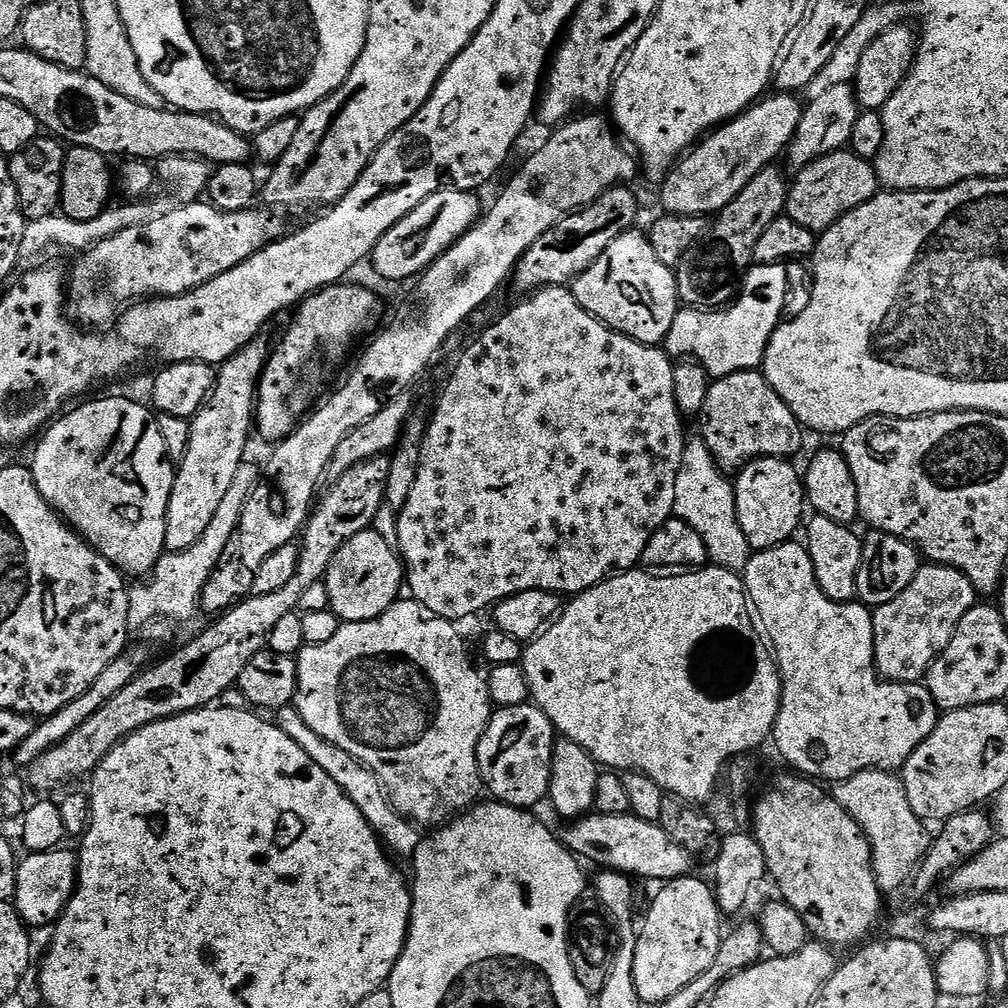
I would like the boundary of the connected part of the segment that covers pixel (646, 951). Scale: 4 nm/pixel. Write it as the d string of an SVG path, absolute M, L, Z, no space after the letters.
M689 874L680 876L677 880L669 880L663 885L664 888L652 900L652 905L648 908L648 913L644 916L644 925L641 926L640 932L636 936L636 949L634 950L634 990L638 990L638 998L641 1005L656 1004L663 1006L667 1000L674 998L674 994L678 994L678 990L682 990L682 986L690 986L690 982L694 982L694 978L698 978L702 974L706 974L706 970L710 970L710 966L716 963L718 958L718 950L722 939L722 931L720 932L720 919L722 913L720 907L716 904L716 893L711 887L708 888L700 880L695 880L695 875Z

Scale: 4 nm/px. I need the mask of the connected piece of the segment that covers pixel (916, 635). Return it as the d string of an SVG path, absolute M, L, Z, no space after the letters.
M925 563L914 574L914 582L886 606L872 613L876 671L893 684L918 684L927 677L932 663L950 646L958 622L978 603L976 587L962 574L945 564Z

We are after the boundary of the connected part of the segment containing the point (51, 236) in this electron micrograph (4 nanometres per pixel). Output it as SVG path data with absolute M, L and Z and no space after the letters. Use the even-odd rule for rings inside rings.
M165 157L163 160L157 161L156 164L157 177L159 181L161 178L166 184L167 192L164 196L139 201L135 203L138 205L130 208L122 206L116 209L114 209L115 207L107 208L98 218L86 221L70 219L63 214L33 220L27 223L24 228L22 246L20 247L21 261L26 264L39 261L42 258L41 254L52 246L85 252L97 245L98 242L112 238L126 229L134 226L148 226L151 222L156 222L164 217L170 210L180 208L182 205L195 204L207 193L213 171L213 165L207 160L197 159L194 161L189 157Z

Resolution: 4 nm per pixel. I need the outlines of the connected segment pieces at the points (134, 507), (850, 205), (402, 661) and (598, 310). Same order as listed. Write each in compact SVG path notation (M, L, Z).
M124 396L92 400L74 409L69 416L61 415L39 437L36 457L30 463L32 480L53 510L79 532L99 556L105 556L129 577L141 578L155 572L157 562L165 555L166 510L176 478L166 442L162 442L162 430L158 430L153 409L148 408Z
M841 150L818 158L810 166L801 169L791 181L788 190L786 214L798 226L817 234L837 224L850 210L862 206L878 195L875 167L869 161L858 158L851 150Z
M400 598L378 618L357 624L341 623L338 634L334 634L334 638L330 638L330 642L326 642L322 646L307 645L296 657L298 686L294 707L300 711L300 716L306 722L306 726L310 726L310 730L314 730L314 734L318 734L318 738L326 738L326 742L338 746L338 750L346 750L346 754L350 754L355 760L359 760L368 767L384 785L388 798L397 812L420 826L425 826L424 824L443 825L459 816L460 813L467 812L481 799L482 781L476 751L478 742L488 725L488 719L493 714L494 705L488 693L488 681L482 672L480 676L479 670L472 665L472 660L468 657L467 650L464 649L464 640L456 628L459 627L453 621L426 610L426 606L422 606L417 600Z
M640 230L624 232L596 259L588 269L577 276L570 285L577 302L594 318L598 318L607 328L621 332L634 338L640 344L649 346L663 345L666 334L670 334L670 326L674 326L676 313L681 311L680 295L676 289L676 273L673 269L662 266L654 254L654 246L650 246L647 235Z

